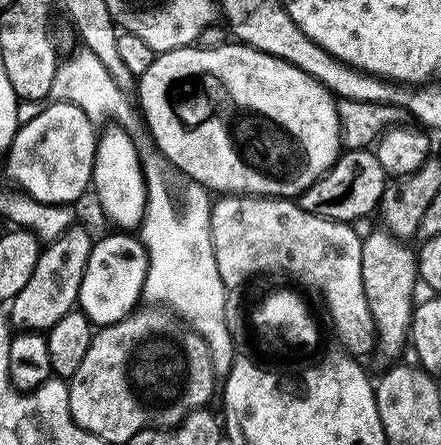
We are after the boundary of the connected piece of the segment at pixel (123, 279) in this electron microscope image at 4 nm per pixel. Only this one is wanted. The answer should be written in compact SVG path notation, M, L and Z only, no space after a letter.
M132 233L116 234L120 235L104 235L101 239L99 236L93 242L86 273L82 277L78 307L93 325L104 325L112 320L125 319L136 310L144 294L144 282L148 272L148 250L144 247L144 240Z

